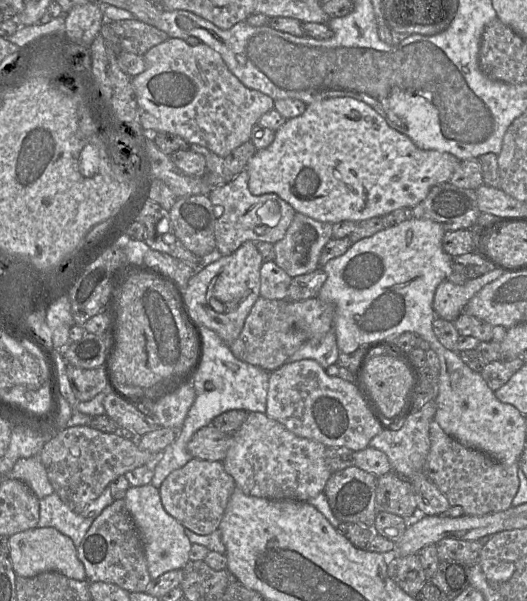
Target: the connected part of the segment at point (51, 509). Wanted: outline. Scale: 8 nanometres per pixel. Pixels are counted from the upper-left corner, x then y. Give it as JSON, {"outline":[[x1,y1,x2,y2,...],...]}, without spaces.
{"outline":[[108,485,103,493,91,502,83,512,75,513,54,492,39,501,40,515,38,527,53,527,57,529,71,538,77,548,93,521,114,501]]}

